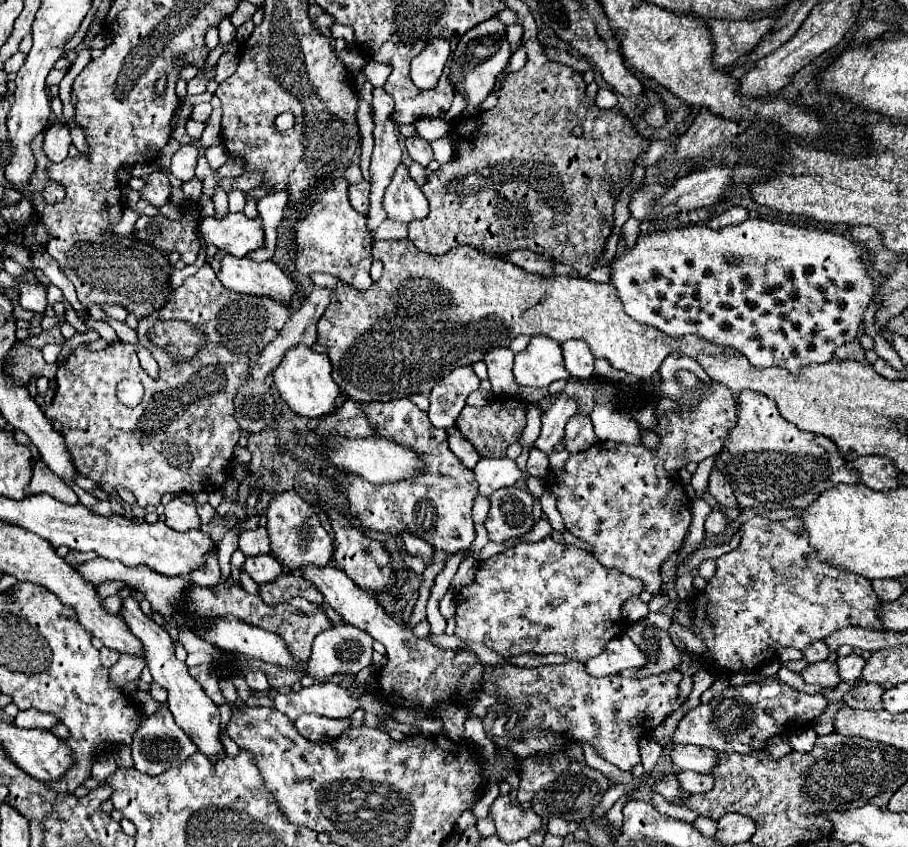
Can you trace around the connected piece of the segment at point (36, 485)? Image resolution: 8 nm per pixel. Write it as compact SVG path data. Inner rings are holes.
M37 460L33 464L33 478L29 484L29 492L31 494L39 494L39 492L47 492L49 496L53 496L55 500L61 500L65 504L77 504L77 494L65 486L49 468L43 460Z

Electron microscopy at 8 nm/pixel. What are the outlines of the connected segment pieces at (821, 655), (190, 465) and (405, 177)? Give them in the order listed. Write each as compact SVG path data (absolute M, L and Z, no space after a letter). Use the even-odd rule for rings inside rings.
M819 640L819 642L809 644L809 646L803 650L803 654L805 654L805 660L813 664L813 662L825 660L825 658L829 656L829 646L825 646L825 642L823 642L823 640Z
M203 264L195 276L189 276L169 296L165 308L139 320L137 344L117 342L101 352L91 352L87 346L77 346L73 354L65 360L65 364L59 366L57 370L57 378L55 378L57 392L53 404L45 410L45 414L51 420L61 422L63 426L61 432L65 434L65 442L71 452L73 464L85 478L93 480L97 486L107 484L113 490L123 486L135 496L141 508L157 506L161 502L161 496L167 492L197 494L197 492L221 490L231 478L229 464L233 460L237 434L241 434L239 424L235 420L233 396L237 394L237 388L241 388L241 384L249 380L249 368L257 364L257 356L263 352L263 348L269 342L275 340L275 336L281 332L289 316L291 316L291 308L279 304L279 300L267 296L245 296L245 294L229 292L215 278L213 268L209 264ZM155 320L185 320L195 328L201 328L201 332L205 332L205 348L197 352L197 360L175 362L165 350L155 346L149 340L149 330L153 328ZM139 346L148 348L155 356L159 364L157 380L143 374L137 360ZM129 376L137 376L145 386L143 402L135 408L123 406L115 396L117 384Z
M405 164L397 166L391 184L385 190L383 208L387 210L389 218L403 220L403 222L425 218L429 214L429 202L425 200L415 180L409 176Z

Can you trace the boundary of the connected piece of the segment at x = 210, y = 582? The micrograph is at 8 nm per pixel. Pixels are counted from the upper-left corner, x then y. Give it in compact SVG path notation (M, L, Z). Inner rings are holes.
M211 548L209 552L205 552L205 564L189 572L189 578L193 584L201 584L201 586L215 586L221 580L217 548Z

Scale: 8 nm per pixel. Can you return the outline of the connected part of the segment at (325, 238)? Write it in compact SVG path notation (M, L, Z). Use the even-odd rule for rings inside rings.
M335 182L327 188L319 202L313 204L307 212L299 208L285 208L281 226L295 230L297 238L297 260L295 266L301 274L309 276L313 272L327 272L357 290L367 290L373 280L369 276L371 268L371 236L365 226L365 216L357 214L347 198L347 182Z

